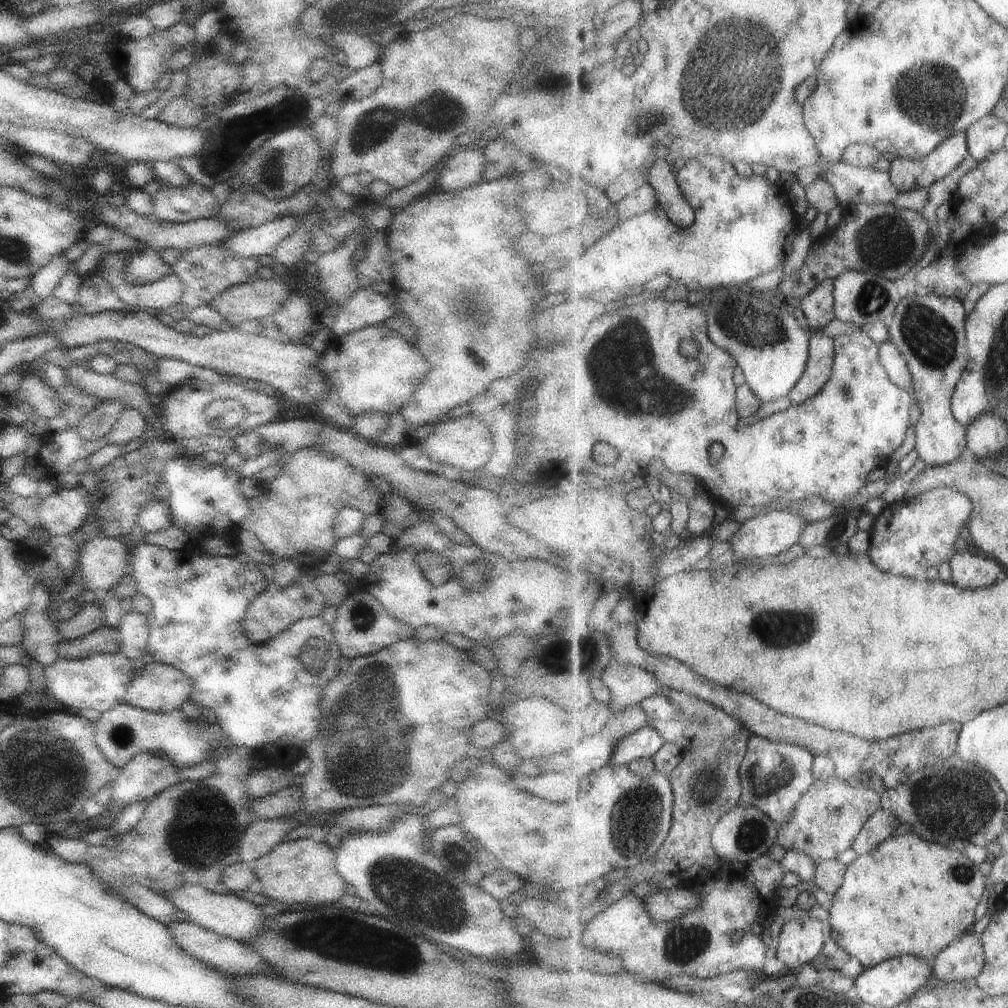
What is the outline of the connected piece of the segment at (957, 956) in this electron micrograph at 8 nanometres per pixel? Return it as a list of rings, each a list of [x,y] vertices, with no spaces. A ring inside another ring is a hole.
[[[967,932],[945,948],[931,961],[934,968],[932,976],[946,982],[977,979],[983,968],[986,968],[985,946],[981,935]]]

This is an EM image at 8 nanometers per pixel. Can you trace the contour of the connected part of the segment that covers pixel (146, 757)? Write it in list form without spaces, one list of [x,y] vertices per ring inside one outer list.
[[[139,752],[120,769],[119,775],[111,786],[109,802],[121,804],[124,808],[134,802],[143,802],[143,799],[156,796],[159,792],[163,792],[177,782],[179,782],[178,768],[173,766],[173,762],[167,756],[153,754],[153,752]]]

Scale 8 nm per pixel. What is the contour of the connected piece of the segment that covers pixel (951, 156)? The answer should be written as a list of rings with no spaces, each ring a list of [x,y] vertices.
[[[963,130],[943,140],[938,148],[924,158],[894,159],[892,163],[889,163],[887,171],[899,191],[905,193],[917,188],[930,188],[935,182],[951,174],[969,156],[967,132]]]

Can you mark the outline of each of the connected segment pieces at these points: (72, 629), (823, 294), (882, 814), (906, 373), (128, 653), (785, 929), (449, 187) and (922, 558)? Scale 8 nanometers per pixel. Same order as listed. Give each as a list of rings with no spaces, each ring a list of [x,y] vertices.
[[[95,601],[92,604],[80,606],[73,618],[69,618],[67,622],[58,621],[55,628],[59,639],[74,640],[91,634],[97,628],[101,628],[102,625],[103,612],[101,612],[101,604]]]
[[[825,280],[799,302],[807,325],[816,333],[820,333],[820,328],[836,318],[833,292],[834,280]]]
[[[880,809],[874,816],[871,816],[870,820],[867,820],[867,824],[863,826],[863,831],[859,832],[859,835],[850,849],[855,850],[860,856],[869,852],[872,852],[887,840],[892,838],[895,834],[895,830],[901,826],[899,818],[896,818],[891,812]]]
[[[887,339],[879,344],[879,361],[895,385],[907,390],[911,388],[913,378],[909,366],[899,348],[891,340]]]
[[[124,611],[124,616],[120,624],[116,627],[116,630],[119,632],[119,652],[130,661],[138,662],[141,656],[147,653],[149,633],[147,617],[143,616],[143,614],[139,614],[139,612]]]
[[[799,917],[782,926],[778,941],[777,958],[787,971],[803,964],[812,964],[821,949],[832,939],[830,922]]]
[[[463,146],[447,160],[437,177],[442,192],[464,190],[476,186],[481,181],[485,168],[484,148]]]
[[[931,488],[919,495],[919,500],[907,502],[902,500],[890,505],[876,520],[871,536],[869,556],[885,572],[893,572],[908,578],[925,577],[929,568],[938,567],[943,562],[950,562],[957,554],[957,540],[962,537],[961,530],[967,527],[973,512],[973,502],[967,496],[957,493],[953,488]]]

